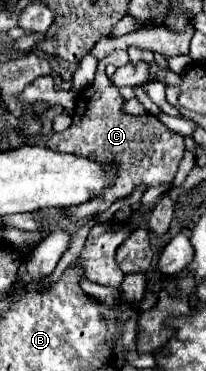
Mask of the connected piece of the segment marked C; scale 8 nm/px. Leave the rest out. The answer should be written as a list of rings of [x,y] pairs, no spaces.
[[[108,56],[102,62],[98,62],[94,82],[88,88],[78,92],[72,126],[60,134],[54,134],[46,144],[48,148],[56,152],[96,158],[100,162],[116,162],[120,166],[118,178],[112,188],[108,188],[102,196],[96,196],[86,204],[66,210],[66,214],[74,220],[94,216],[94,214],[108,210],[116,200],[130,196],[138,184],[146,184],[146,186],[170,184],[178,172],[180,160],[184,158],[186,148],[184,148],[184,138],[180,134],[166,128],[154,116],[134,116],[134,114],[124,112],[126,100],[122,98],[120,90],[116,90],[116,86],[108,80],[106,66],[112,64],[120,68],[128,62],[130,62],[128,56]]]

